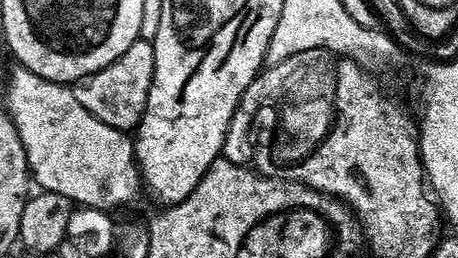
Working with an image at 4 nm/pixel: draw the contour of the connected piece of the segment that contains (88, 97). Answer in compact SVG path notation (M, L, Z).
M138 40L130 44L130 48L126 48L126 52L118 56L118 60L114 60L114 64L106 64L106 68L80 79L72 86L72 91L74 96L78 96L78 104L82 104L86 112L94 112L98 120L128 132L140 125L153 76L154 48L151 41Z

